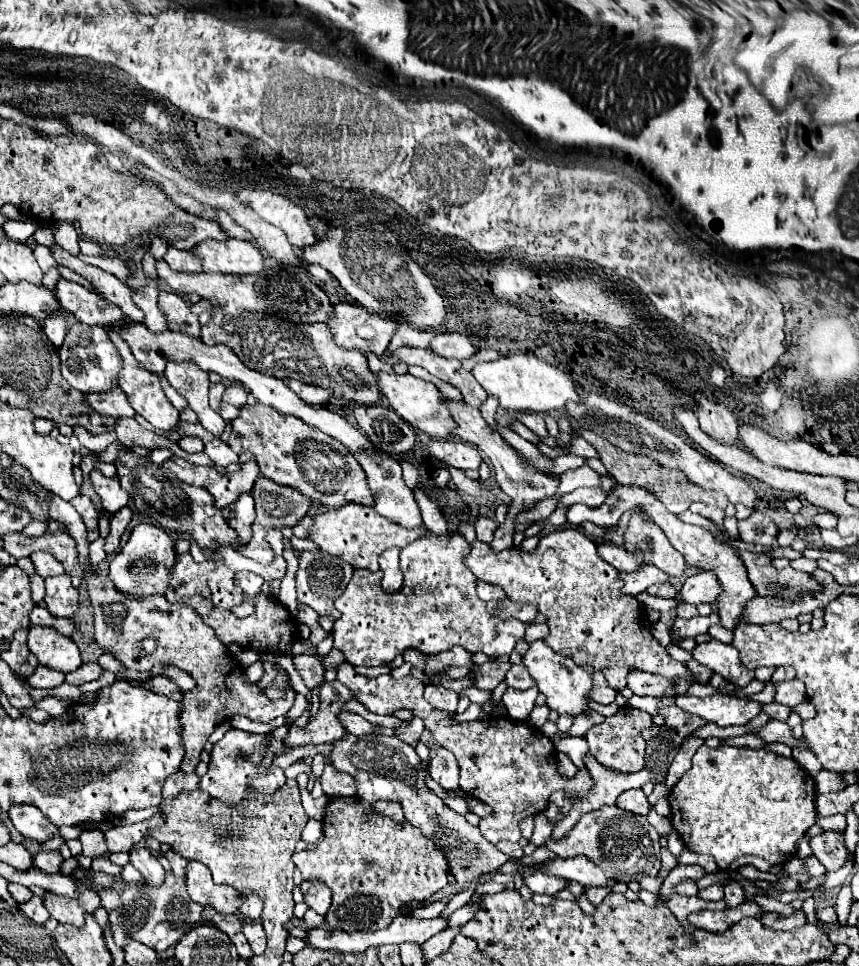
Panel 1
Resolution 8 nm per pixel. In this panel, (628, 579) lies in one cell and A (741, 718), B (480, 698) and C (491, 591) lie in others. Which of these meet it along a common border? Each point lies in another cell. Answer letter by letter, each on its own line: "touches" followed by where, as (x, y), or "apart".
A: apart
B: apart
C: apart

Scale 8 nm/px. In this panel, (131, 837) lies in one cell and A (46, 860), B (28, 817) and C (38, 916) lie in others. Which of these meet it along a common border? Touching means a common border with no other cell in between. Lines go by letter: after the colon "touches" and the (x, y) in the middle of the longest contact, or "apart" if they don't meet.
A: apart
B: apart
C: apart

